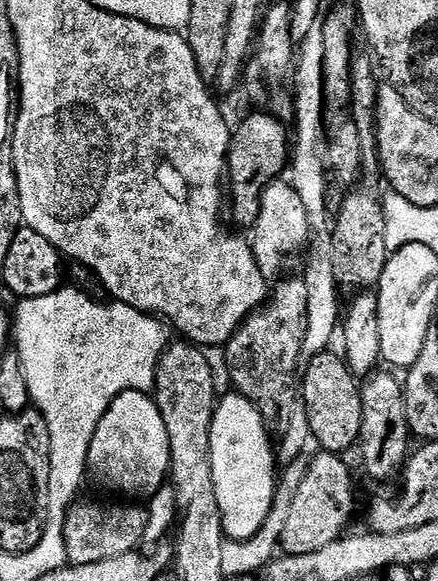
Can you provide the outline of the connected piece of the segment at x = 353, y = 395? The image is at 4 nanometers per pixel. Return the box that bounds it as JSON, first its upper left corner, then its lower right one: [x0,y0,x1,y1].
[299,352,363,455]

